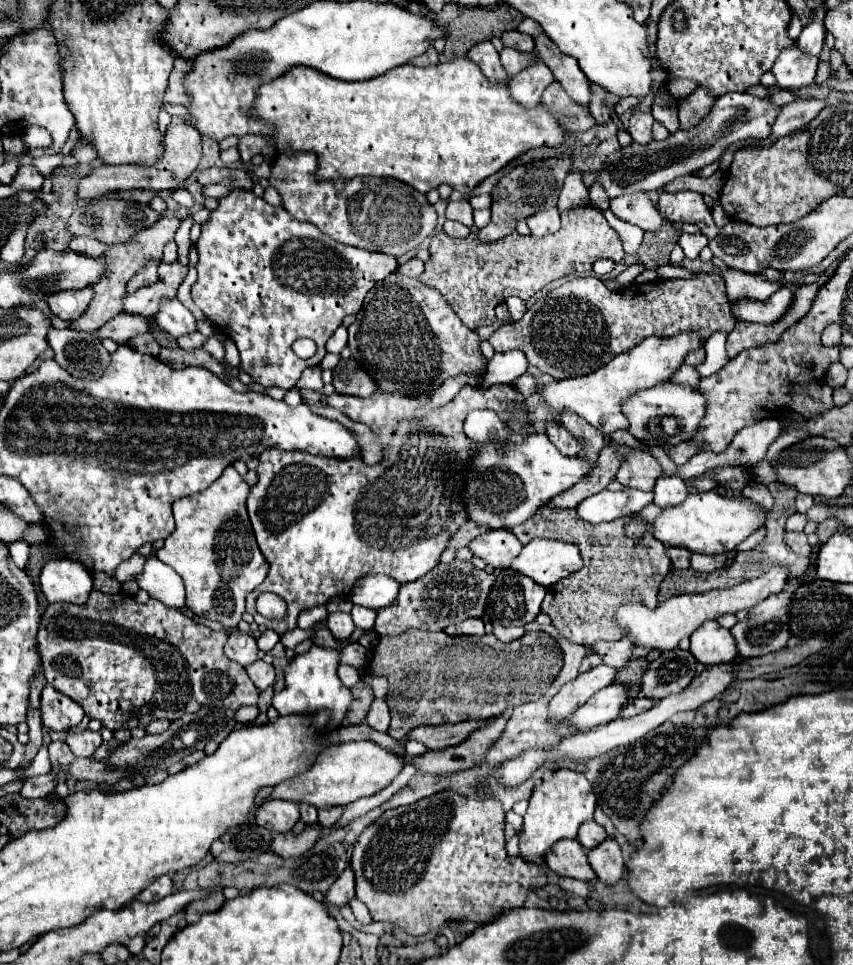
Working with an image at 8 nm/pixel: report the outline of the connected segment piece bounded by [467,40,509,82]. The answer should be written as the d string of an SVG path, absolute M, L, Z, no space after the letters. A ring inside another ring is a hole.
M483 40L481 44L475 44L469 52L467 58L473 60L475 64L481 66L483 74L491 80L491 82L507 82L507 74L499 64L499 52L493 48L493 44L489 40Z

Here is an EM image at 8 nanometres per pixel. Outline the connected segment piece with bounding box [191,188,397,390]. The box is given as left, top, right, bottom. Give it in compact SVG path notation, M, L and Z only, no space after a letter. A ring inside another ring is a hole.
M239 188L219 200L211 218L203 222L201 238L195 242L195 248L199 254L199 278L191 288L193 302L221 332L231 336L241 356L241 370L251 374L257 384L279 386L283 390L295 388L301 372L323 360L325 342L341 326L343 318L347 314L357 314L365 294L397 268L393 256L335 242L313 224L295 220L283 206L271 206L251 190ZM297 338L311 338L317 344L313 358L297 358L291 350Z

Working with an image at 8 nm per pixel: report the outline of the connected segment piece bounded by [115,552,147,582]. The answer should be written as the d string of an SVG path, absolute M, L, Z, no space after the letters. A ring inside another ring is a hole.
M135 552L135 554L133 554L129 560L125 560L125 562L123 562L123 564L117 568L117 572L115 572L117 580L119 580L119 582L135 580L135 578L141 574L141 568L143 568L145 560L147 560L147 556L143 556L143 554Z

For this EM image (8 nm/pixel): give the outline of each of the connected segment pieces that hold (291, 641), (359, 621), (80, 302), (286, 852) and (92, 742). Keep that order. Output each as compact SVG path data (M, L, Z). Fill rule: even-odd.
M297 627L281 636L280 641L286 648L294 649L299 643L310 639L313 633L313 629L302 630Z
M353 606L351 610L351 616L353 616L353 622L357 628L361 630L371 630L373 624L375 624L375 612L369 610L369 608L363 608L363 606Z
M91 288L57 292L57 294L51 294L47 298L47 304L49 304L49 308L51 308L51 312L55 316L59 316L61 320L67 320L69 322L69 320L79 318L85 312L85 308L91 302L91 296L93 296L93 290Z
M315 824L315 826L307 826L299 836L295 836L291 832L275 834L273 844L271 844L271 852L281 856L281 858L301 856L319 840L319 830L321 830L321 826Z
M85 730L81 734L67 732L67 746L71 748L71 752L75 756L91 758L101 744L103 744L103 738L101 738L99 732L91 732L91 730Z

